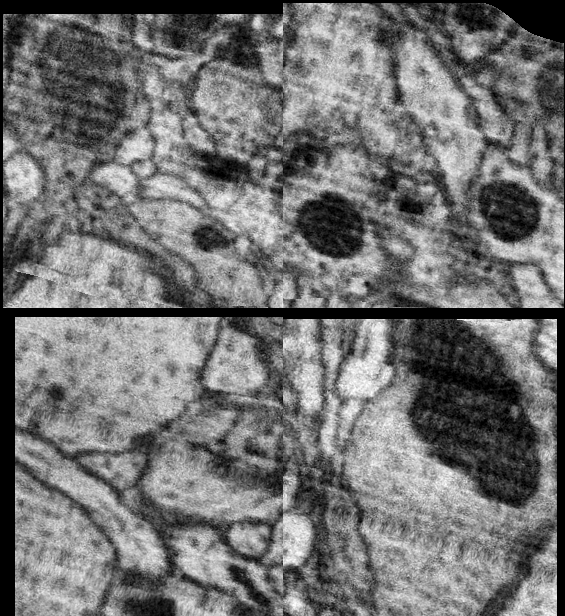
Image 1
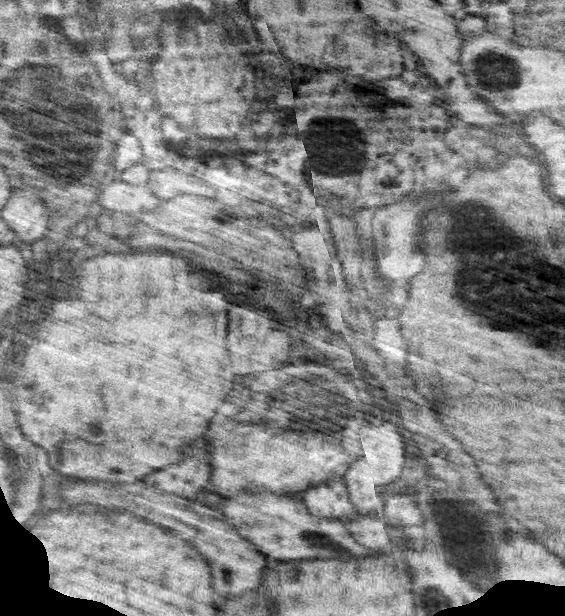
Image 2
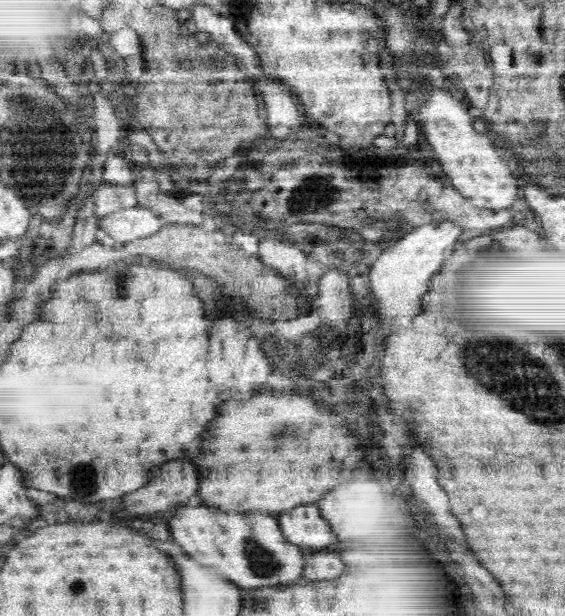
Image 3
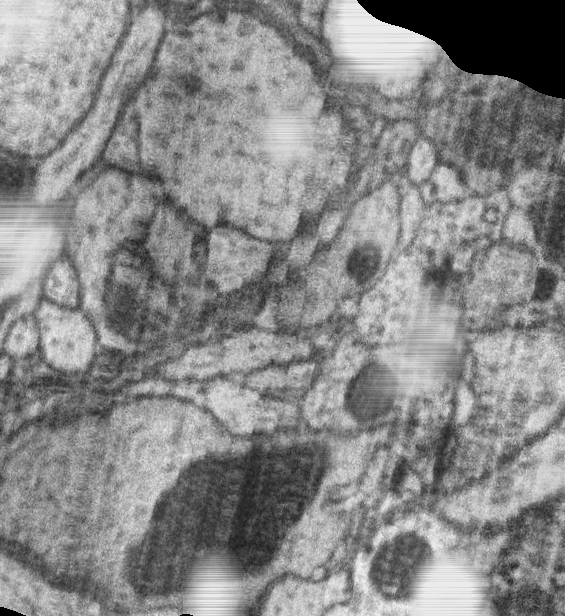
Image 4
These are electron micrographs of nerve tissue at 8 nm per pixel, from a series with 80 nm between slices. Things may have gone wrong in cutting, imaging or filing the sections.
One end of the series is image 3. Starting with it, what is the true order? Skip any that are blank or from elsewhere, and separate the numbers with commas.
3, 2, 1, 4

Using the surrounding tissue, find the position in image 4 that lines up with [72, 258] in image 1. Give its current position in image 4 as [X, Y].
[334, 133]

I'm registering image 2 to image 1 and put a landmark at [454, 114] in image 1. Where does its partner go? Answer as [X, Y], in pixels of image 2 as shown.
[410, 3]

